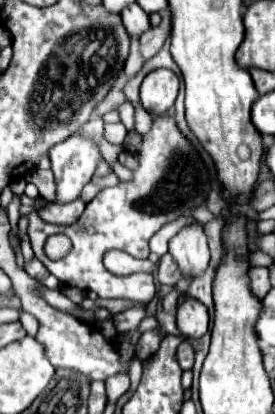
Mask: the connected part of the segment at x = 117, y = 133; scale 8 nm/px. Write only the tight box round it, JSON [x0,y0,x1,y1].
[105,122,126,146]

